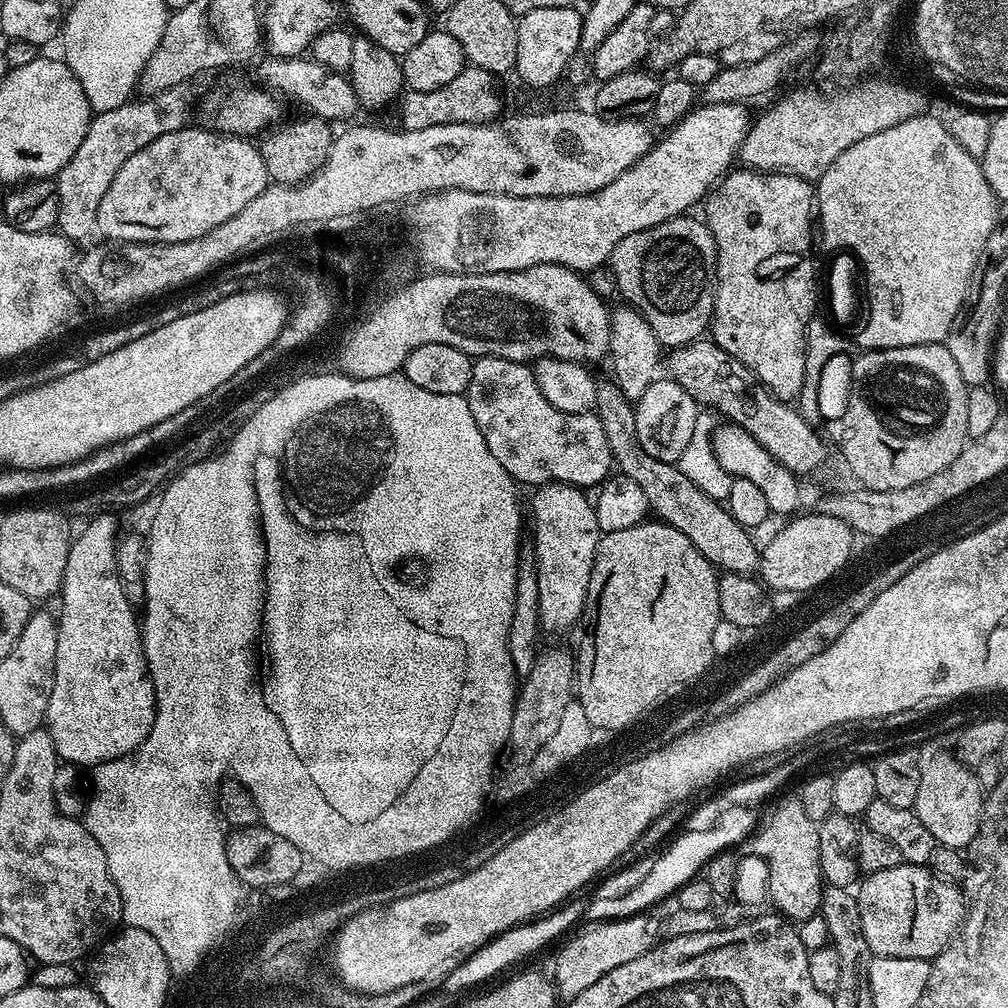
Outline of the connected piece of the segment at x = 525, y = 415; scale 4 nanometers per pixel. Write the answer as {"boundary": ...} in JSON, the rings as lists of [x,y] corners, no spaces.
{"boundary":[[[498,356],[479,357],[472,366],[466,399],[474,414],[474,422],[478,422],[478,430],[482,430],[482,438],[486,438],[486,446],[490,446],[490,454],[502,462],[502,466],[520,486],[573,484],[575,488],[592,490],[603,484],[609,479],[611,472],[608,471],[613,471],[614,461],[610,442],[606,442],[606,430],[602,430],[602,422],[592,412],[570,414],[550,406],[550,402],[543,398],[515,400],[512,397],[512,368],[513,361],[502,360]]]}

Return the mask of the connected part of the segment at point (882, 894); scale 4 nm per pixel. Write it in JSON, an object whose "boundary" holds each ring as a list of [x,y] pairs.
{"boundary":[[[907,862],[894,870],[869,872],[856,896],[862,934],[872,956],[931,961],[952,941],[964,923],[966,896],[955,883],[940,880],[931,868]]]}

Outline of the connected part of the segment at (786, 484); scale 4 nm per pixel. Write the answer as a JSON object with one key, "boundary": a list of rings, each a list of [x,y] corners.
{"boundary":[[[724,422],[721,428],[719,425],[712,433],[712,449],[720,465],[733,478],[746,478],[746,482],[754,482],[754,486],[758,486],[762,494],[766,494],[766,502],[770,505],[773,517],[788,518],[799,509],[796,507],[800,504],[801,481],[796,473],[782,466],[782,462],[778,462],[763,446],[754,442],[754,438],[746,430],[734,423]]]}

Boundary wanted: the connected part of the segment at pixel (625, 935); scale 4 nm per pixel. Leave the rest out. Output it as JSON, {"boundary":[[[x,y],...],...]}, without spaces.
{"boundary":[[[652,914],[622,917],[614,920],[602,920],[589,923],[585,932],[577,934],[573,940],[565,939],[556,956],[556,976],[554,983],[559,999],[571,1002],[582,990],[594,986],[602,974],[610,974],[610,970],[618,970],[618,966],[626,966],[626,962],[634,962],[634,958],[642,958],[650,949],[655,948],[662,936],[662,924]]]}

